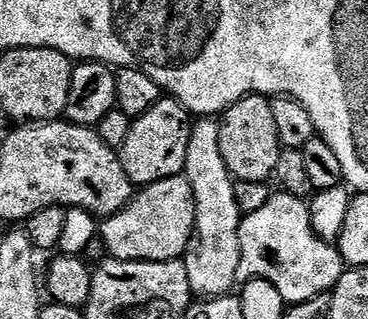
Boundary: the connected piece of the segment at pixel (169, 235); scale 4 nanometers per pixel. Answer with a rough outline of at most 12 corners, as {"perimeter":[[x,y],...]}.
{"perimeter":[[184,174],[146,183],[99,229],[109,255],[150,265],[190,248]]}

